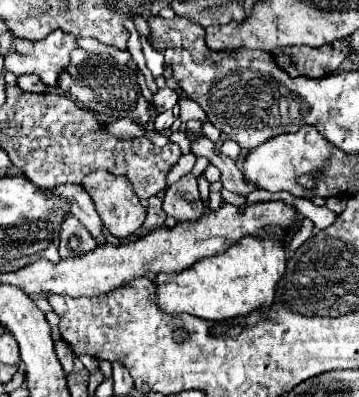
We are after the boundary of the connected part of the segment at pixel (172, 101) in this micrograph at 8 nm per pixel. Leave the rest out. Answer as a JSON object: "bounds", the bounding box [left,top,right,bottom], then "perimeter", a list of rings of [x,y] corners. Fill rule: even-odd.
{"bounds":[152,86,178,109],"perimeter":[[[165,86],[164,89],[160,89],[154,97],[152,97],[156,109],[172,109],[176,103],[178,103],[178,95],[170,89],[170,87]]]}

